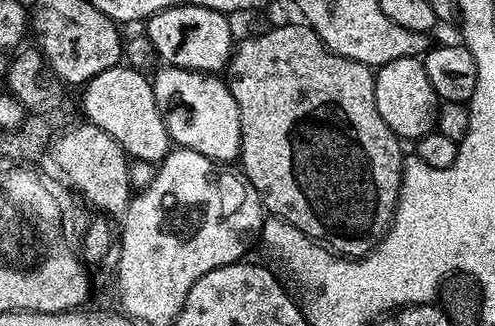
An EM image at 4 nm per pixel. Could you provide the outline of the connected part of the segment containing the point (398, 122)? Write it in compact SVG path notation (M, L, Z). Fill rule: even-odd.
M421 58L394 59L379 66L375 74L374 99L378 103L378 115L386 119L386 127L390 127L401 139L419 139L435 130L438 98L434 87L430 87L430 78Z

